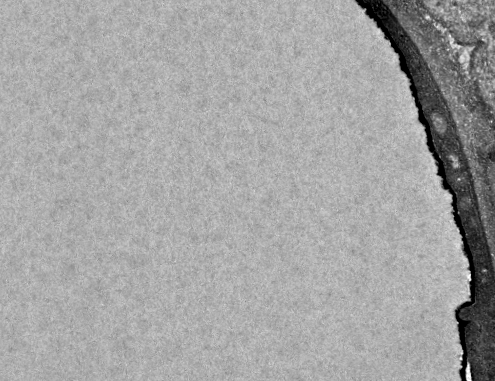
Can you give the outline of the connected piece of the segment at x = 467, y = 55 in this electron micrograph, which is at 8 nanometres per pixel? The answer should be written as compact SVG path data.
M420 6L420 12L424 19L432 25L432 27L441 36L445 46L447 47L450 56L455 63L457 69L463 76L463 79L469 86L473 84L473 68L472 60L473 53L478 47L478 44L463 44L460 43L454 36L452 31L441 21L437 20L427 9Z

